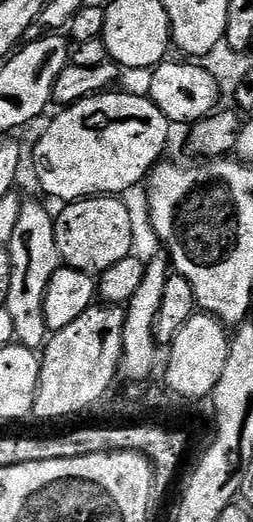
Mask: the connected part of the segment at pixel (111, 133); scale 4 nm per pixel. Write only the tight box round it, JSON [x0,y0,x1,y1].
[33,92,171,203]

